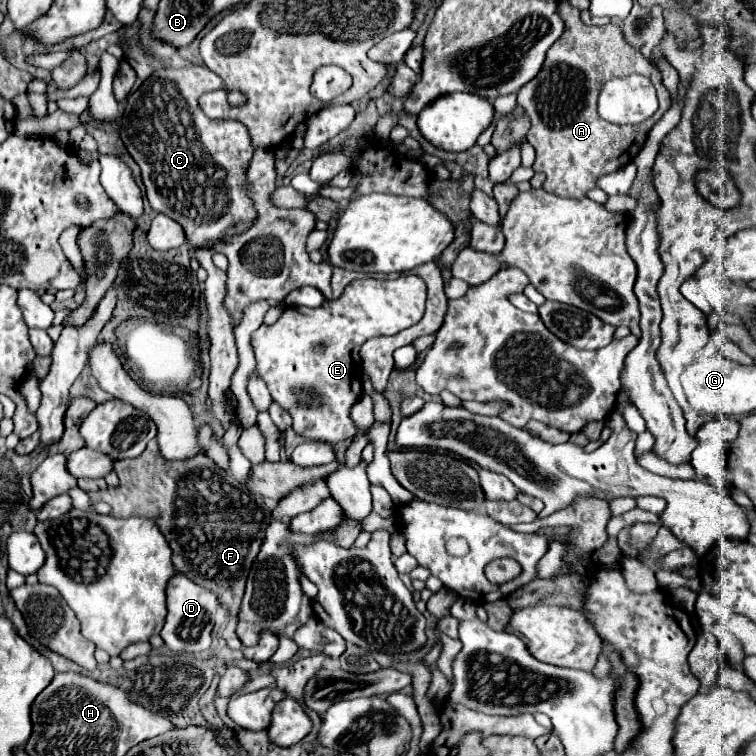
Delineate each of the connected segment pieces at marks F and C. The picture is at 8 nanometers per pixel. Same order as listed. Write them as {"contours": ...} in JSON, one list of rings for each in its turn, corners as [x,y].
{"contours":[[[[156,439],[148,443],[146,451],[140,457],[128,461],[116,461],[114,471],[120,477],[120,487],[98,493],[98,497],[112,507],[110,517],[126,519],[132,515],[140,515],[152,519],[160,527],[172,549],[174,569],[178,573],[184,573],[188,579],[196,581],[198,585],[204,585],[208,591],[216,593],[218,601],[226,605],[226,609],[230,611],[232,619],[238,619],[248,569],[252,567],[252,561],[260,551],[264,525],[268,525],[268,517],[270,517],[270,509],[264,505],[264,499],[256,497],[252,489],[238,483],[232,475],[220,469],[208,455],[200,455],[198,459],[186,459],[186,461],[164,459],[158,451]]],[[[189,66],[184,69],[158,69],[154,71],[130,97],[120,119],[120,137],[138,163],[142,171],[142,183],[146,187],[148,203],[154,211],[164,213],[178,221],[184,227],[186,237],[194,247],[212,245],[218,237],[226,233],[230,225],[238,225],[238,229],[246,229],[256,213],[252,209],[252,201],[246,195],[246,177],[244,169],[254,153],[250,145],[250,135],[244,125],[238,121],[222,121],[208,119],[198,107],[198,97],[202,93],[222,89],[225,85],[216,73],[205,66]]]]}

